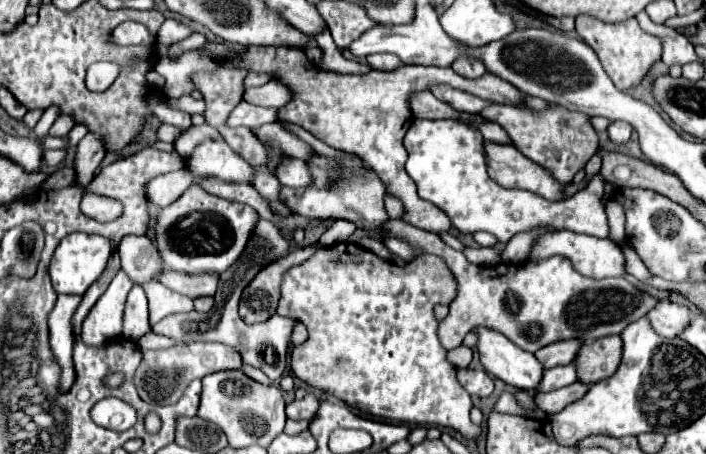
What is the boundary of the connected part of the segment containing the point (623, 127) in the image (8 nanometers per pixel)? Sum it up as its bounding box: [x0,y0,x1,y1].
[607,121,633,143]

